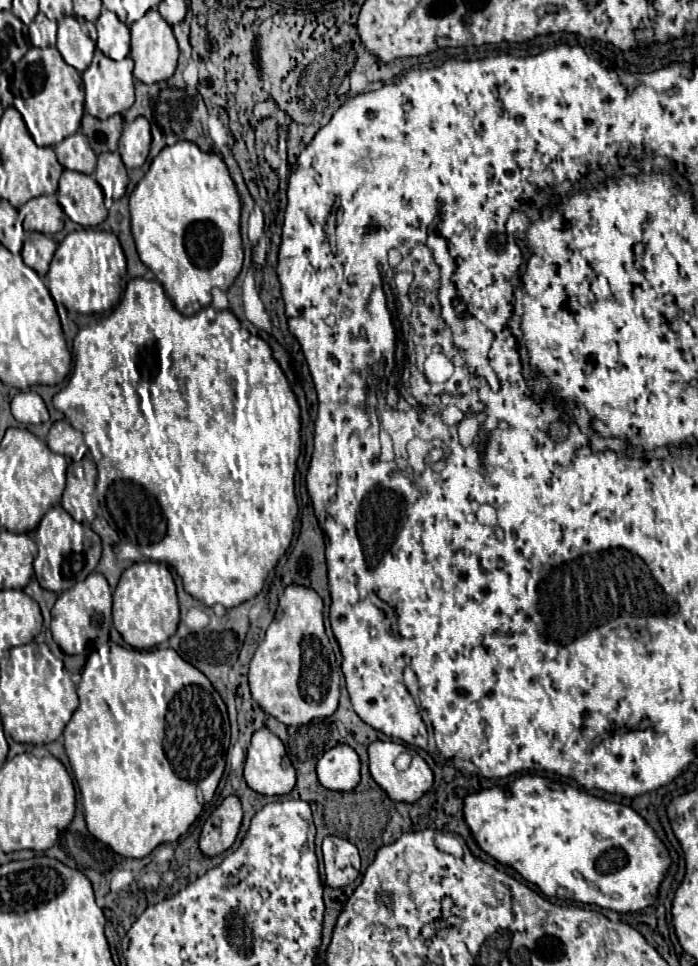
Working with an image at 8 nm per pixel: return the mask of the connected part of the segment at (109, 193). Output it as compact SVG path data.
M103 152L99 156L97 168L95 168L95 180L99 182L99 186L107 198L115 200L125 194L127 172L125 172L125 166L117 152Z

